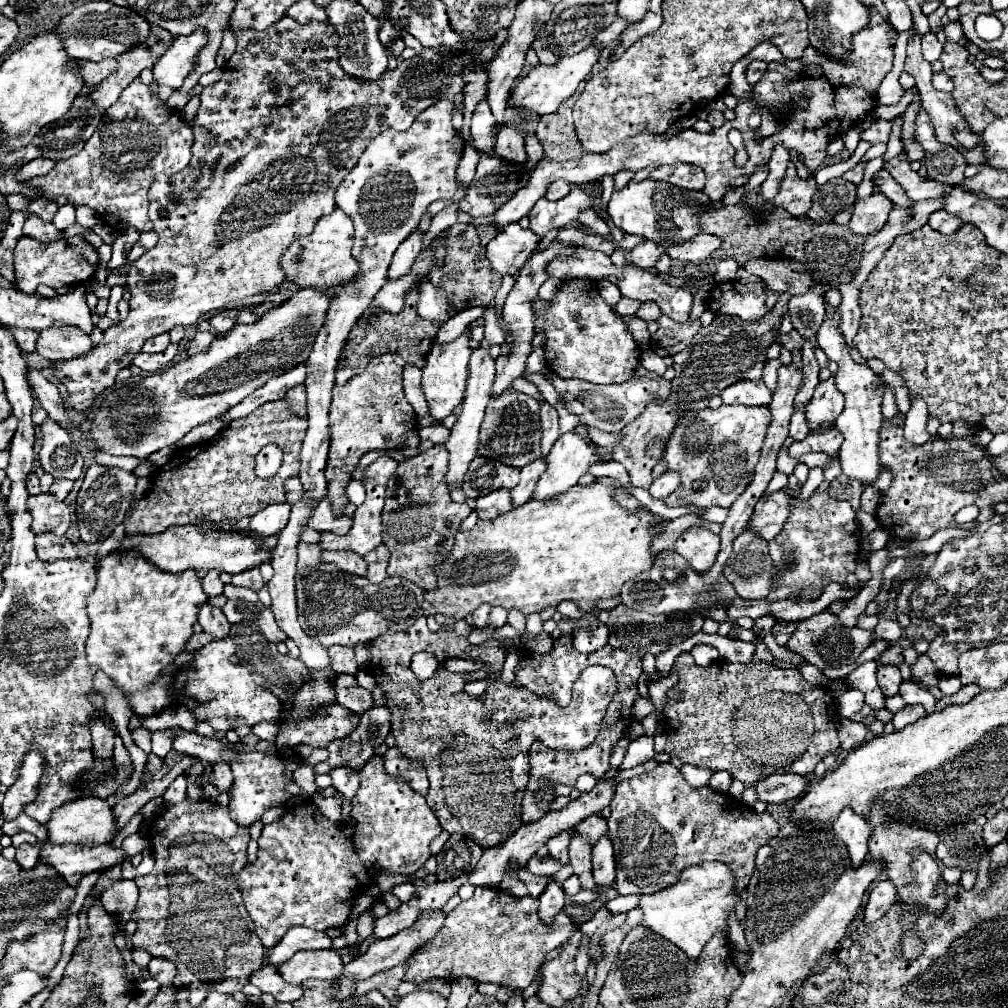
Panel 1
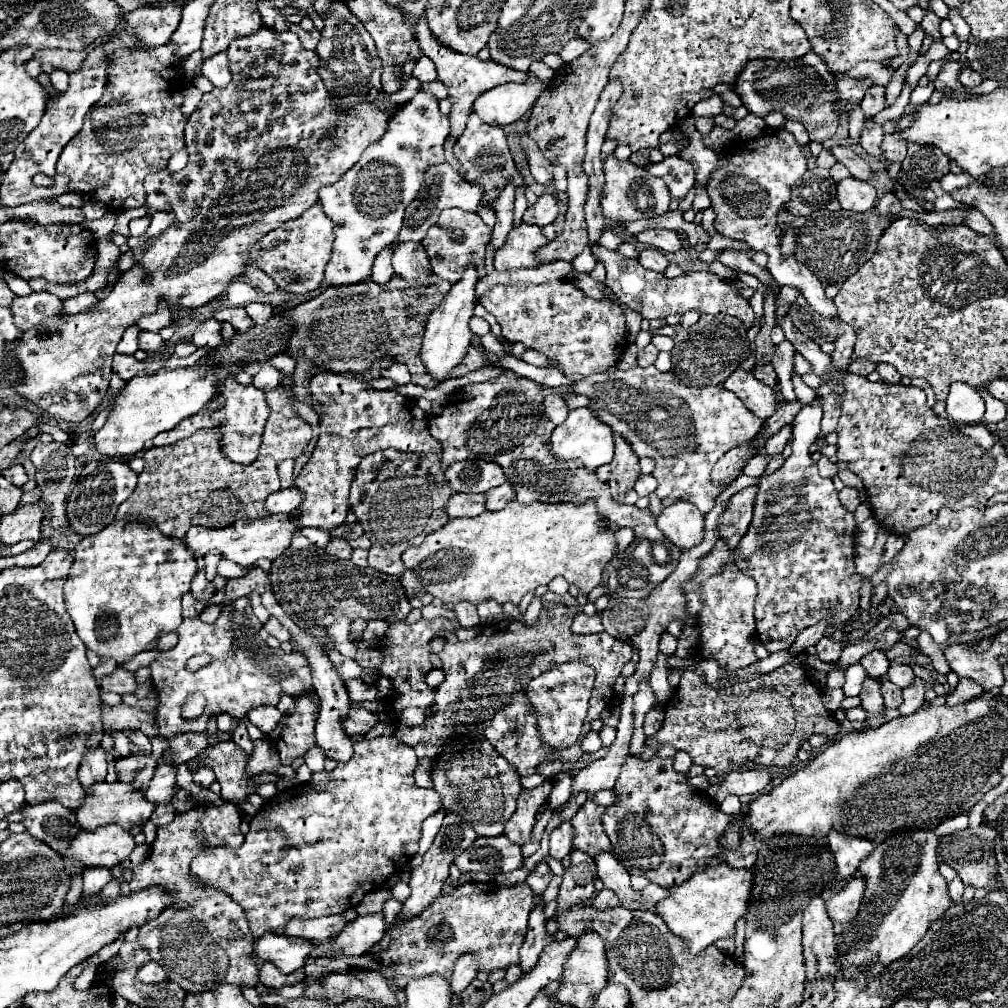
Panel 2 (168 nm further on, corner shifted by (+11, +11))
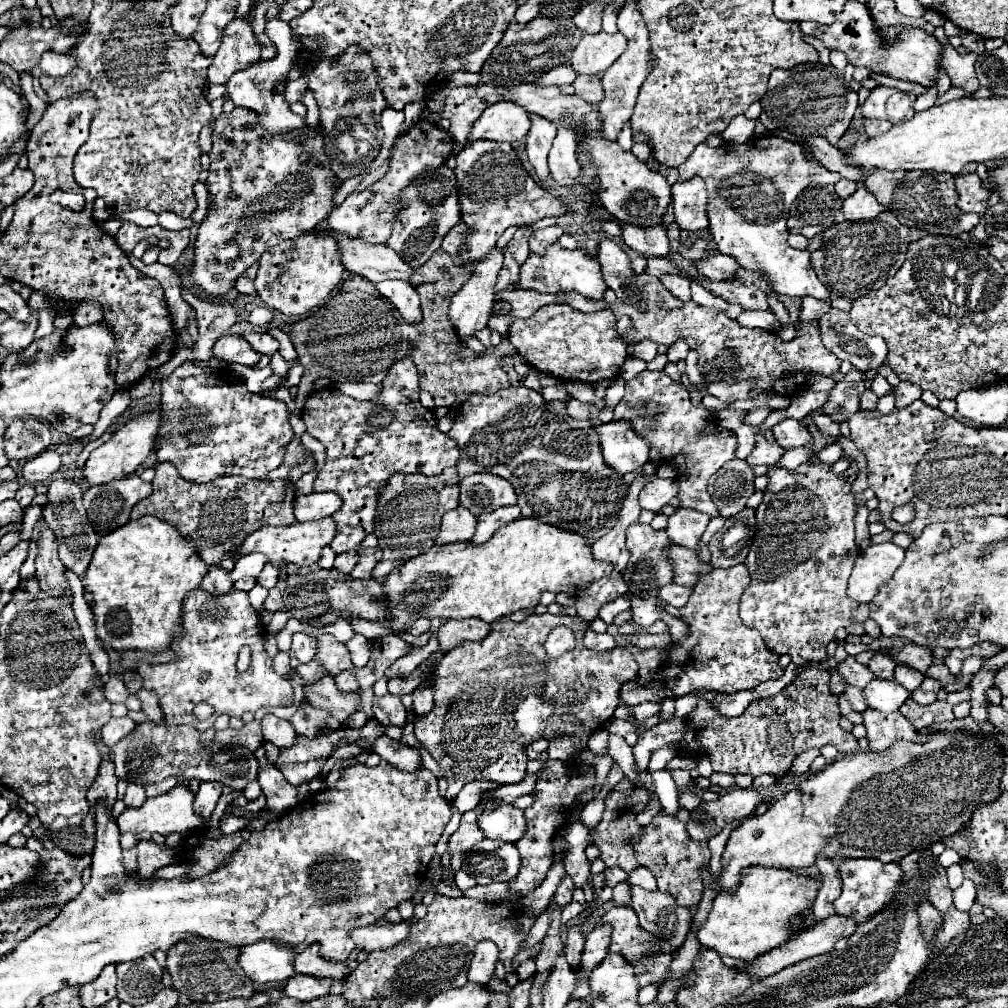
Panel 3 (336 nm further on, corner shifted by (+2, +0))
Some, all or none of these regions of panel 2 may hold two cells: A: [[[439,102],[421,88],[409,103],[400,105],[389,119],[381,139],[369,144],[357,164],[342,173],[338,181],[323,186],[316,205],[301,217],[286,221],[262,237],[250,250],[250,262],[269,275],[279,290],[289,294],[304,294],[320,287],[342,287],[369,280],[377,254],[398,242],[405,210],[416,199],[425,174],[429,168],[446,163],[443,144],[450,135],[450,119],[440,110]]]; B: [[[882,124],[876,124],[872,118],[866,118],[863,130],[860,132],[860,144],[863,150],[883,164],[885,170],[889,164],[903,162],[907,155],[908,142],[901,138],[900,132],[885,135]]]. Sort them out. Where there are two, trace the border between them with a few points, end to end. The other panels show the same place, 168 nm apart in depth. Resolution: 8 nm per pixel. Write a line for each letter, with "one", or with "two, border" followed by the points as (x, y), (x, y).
A: two, border (319, 201), (322, 210), (332, 220), (334, 236), (321, 281), (323, 286)
B: two, border (884, 134), (880, 143), (881, 155), (890, 163)

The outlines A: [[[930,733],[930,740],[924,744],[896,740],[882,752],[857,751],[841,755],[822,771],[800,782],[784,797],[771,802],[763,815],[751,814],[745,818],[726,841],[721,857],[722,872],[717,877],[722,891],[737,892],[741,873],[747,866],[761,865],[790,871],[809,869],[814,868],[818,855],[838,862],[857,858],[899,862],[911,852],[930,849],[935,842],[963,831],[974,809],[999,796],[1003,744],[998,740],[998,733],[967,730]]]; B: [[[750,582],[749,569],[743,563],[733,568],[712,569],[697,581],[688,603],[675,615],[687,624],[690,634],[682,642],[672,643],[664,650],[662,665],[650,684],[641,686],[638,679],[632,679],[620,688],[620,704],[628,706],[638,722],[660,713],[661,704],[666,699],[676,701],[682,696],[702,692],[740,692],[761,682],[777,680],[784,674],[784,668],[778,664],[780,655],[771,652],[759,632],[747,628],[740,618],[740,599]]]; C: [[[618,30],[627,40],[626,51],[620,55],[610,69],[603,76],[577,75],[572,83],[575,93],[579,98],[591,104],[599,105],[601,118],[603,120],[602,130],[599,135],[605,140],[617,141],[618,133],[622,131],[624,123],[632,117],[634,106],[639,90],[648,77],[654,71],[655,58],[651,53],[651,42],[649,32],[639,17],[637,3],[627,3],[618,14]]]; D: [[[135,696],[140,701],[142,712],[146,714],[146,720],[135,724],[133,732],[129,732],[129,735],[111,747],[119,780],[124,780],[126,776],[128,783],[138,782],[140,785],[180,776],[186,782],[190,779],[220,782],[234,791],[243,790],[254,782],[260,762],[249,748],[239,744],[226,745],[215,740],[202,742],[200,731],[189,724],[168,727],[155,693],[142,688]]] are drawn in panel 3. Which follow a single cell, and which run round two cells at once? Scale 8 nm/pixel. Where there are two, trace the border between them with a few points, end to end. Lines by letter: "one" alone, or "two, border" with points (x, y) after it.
A: one
B: one
C: two, border (601, 77), (600, 83), (604, 96), (600, 104)
D: one

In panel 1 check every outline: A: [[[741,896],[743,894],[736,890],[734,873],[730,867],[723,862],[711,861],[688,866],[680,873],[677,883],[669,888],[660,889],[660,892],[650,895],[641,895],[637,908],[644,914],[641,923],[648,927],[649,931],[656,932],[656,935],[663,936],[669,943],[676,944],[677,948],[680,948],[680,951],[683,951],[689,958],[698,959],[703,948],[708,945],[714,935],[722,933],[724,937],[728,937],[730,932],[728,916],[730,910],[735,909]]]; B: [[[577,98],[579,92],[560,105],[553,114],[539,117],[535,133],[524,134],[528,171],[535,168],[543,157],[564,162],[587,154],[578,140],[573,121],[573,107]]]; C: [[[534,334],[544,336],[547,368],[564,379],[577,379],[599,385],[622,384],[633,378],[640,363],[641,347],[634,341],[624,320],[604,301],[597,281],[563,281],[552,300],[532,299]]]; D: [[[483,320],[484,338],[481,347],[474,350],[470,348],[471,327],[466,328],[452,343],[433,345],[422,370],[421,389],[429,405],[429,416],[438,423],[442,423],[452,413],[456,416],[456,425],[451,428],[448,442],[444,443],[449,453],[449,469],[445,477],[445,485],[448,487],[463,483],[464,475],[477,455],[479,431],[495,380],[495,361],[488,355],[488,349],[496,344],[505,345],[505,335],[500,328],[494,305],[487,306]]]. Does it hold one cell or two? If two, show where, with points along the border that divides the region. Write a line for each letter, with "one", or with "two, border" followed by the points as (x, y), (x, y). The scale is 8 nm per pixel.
A: one
B: two, border (535, 133), (535, 137), (542, 146), (543, 156)
C: one
D: two, border (473, 350), (468, 360), (464, 395), (453, 408), (453, 412)

